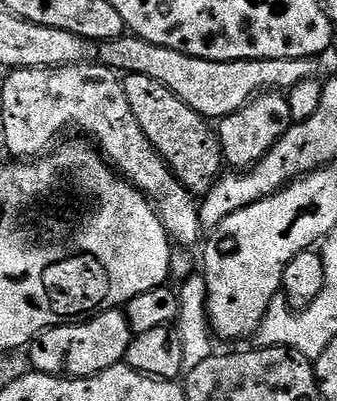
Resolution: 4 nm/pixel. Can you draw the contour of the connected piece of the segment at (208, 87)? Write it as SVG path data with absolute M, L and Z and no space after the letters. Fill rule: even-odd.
M122 36L108 42L96 43L96 61L111 70L125 74L142 74L167 84L179 100L183 100L195 112L210 120L220 120L239 112L259 92L287 92L295 84L308 78L317 78L317 62L312 58L244 58L234 62L216 62L187 56L159 44L151 44L142 38Z

